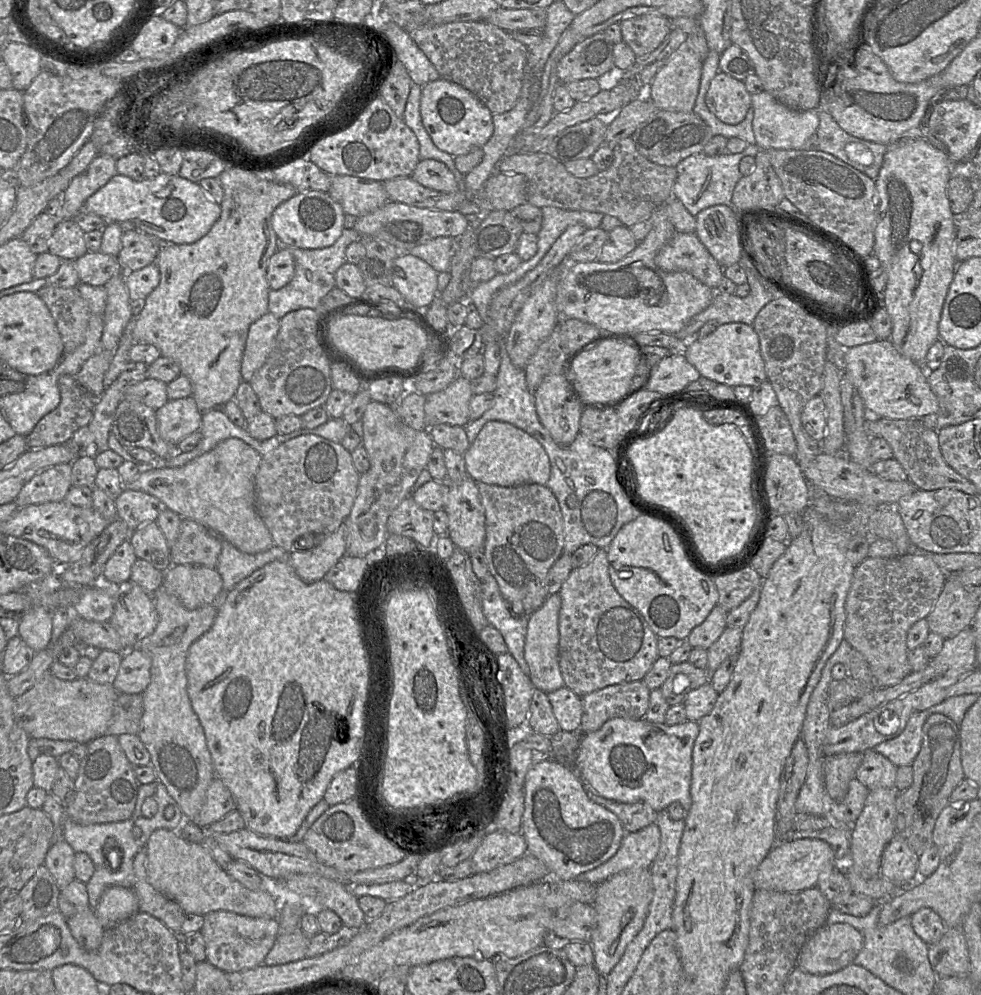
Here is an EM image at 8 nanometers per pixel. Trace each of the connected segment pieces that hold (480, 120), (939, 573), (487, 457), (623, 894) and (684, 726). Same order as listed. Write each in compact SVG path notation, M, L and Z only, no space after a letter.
M443 78L422 87L420 114L433 143L453 157L482 148L494 132L489 108L465 87Z
M922 552L891 558L867 557L856 566L846 598L844 638L865 657L877 687L895 685L912 672L908 662L907 633L915 622L926 619L931 612L943 589L947 576L929 556Z
M488 421L463 457L467 473L475 482L512 487L546 485L550 478L550 461L542 445L528 433L507 422Z
M650 868L623 871L598 885L596 898L592 904L597 913L597 924L590 943L594 952L594 967L600 976L606 977L610 974L627 946L641 931L653 895Z
M613 718L597 731L580 735L575 770L601 797L623 803L643 802L656 812L679 802L688 812L692 805L692 753L698 734L698 721L667 725L646 718Z

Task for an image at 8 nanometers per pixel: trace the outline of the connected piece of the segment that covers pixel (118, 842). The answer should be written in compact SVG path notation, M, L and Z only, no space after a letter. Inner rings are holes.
M156 782L155 798L157 801L157 813L152 818L140 816L135 821L133 817L125 821L80 825L69 818L65 818L62 824L62 838L71 846L76 853L86 853L89 855L94 864L94 873L90 880L85 884L89 906L94 910L106 889L111 886L121 886L125 888L133 888L135 884L135 873L133 868L133 860L136 854L144 847L150 835L157 829L164 828L176 831L185 821L185 817L177 802L168 794L165 785L162 782ZM166 807L174 807L174 815L171 819L166 819L164 811ZM134 825L142 830L142 836L135 839L132 834Z

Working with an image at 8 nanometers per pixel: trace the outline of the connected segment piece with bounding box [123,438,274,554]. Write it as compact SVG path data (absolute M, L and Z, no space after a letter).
M228 438L221 442L219 442L213 449L206 452L205 454L201 455L198 458L193 459L192 461L188 462L187 464L180 466L180 467L163 467L163 468L143 468L140 475L131 483L124 484L124 489L129 490L136 490L136 491L143 491L150 495L155 496L158 498L163 507L170 509L177 513L182 519L191 519L196 521L197 523L205 526L207 529L214 531L215 533L219 533L223 538L229 541L232 545L234 545L240 551L247 553L247 554L257 554L263 551L270 549L274 546L273 538L264 524L263 520L259 516L256 507L255 507L255 477L260 465L262 457L260 454L253 449L251 446L246 444L244 441L238 438Z

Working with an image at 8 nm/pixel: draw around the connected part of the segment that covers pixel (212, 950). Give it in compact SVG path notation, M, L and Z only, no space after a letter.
M213 911L204 915L200 930L206 949L206 960L223 972L238 972L264 962L279 934L277 918L253 918L229 911Z

